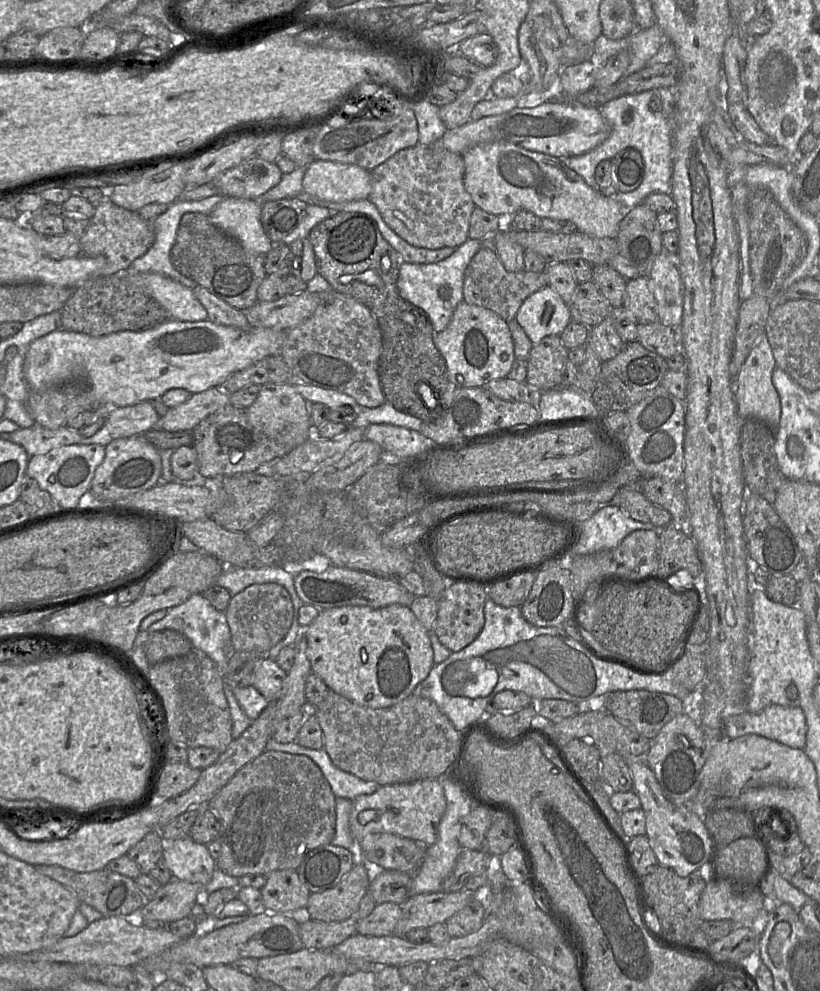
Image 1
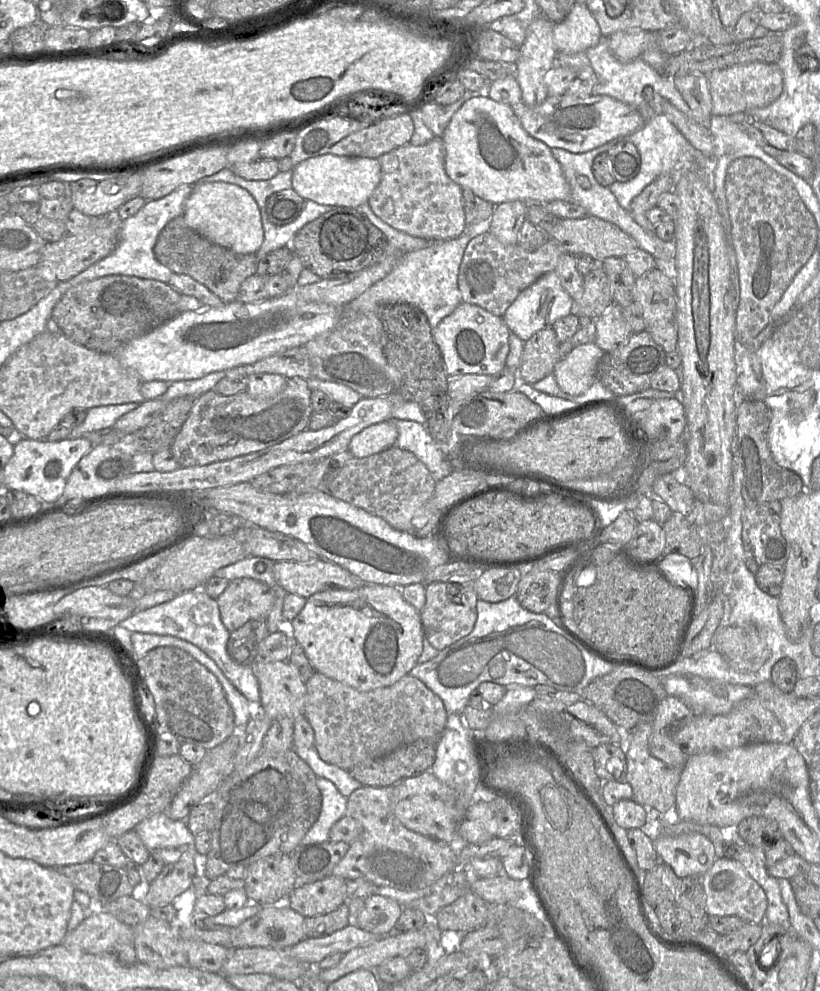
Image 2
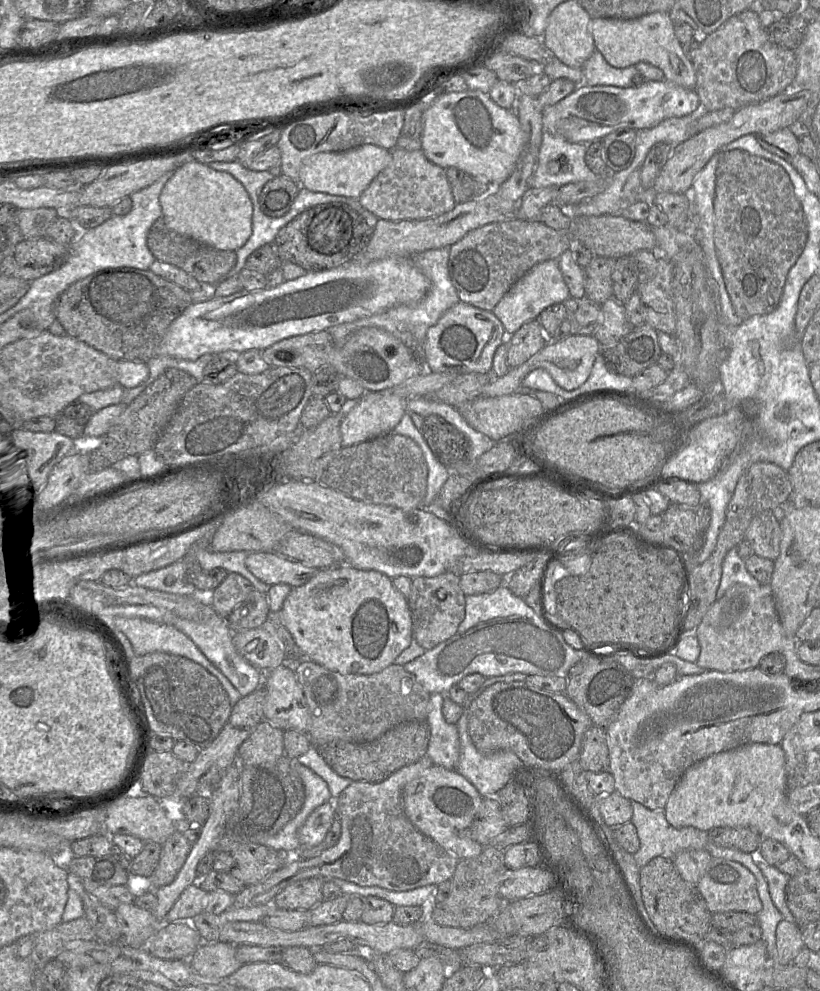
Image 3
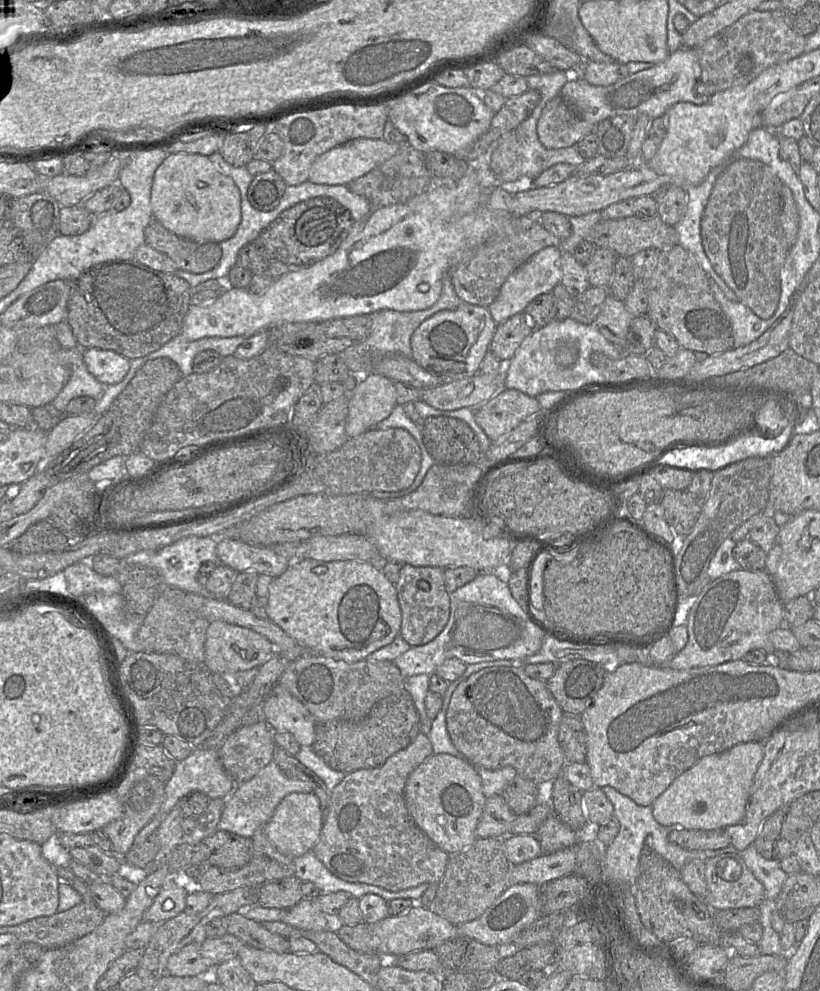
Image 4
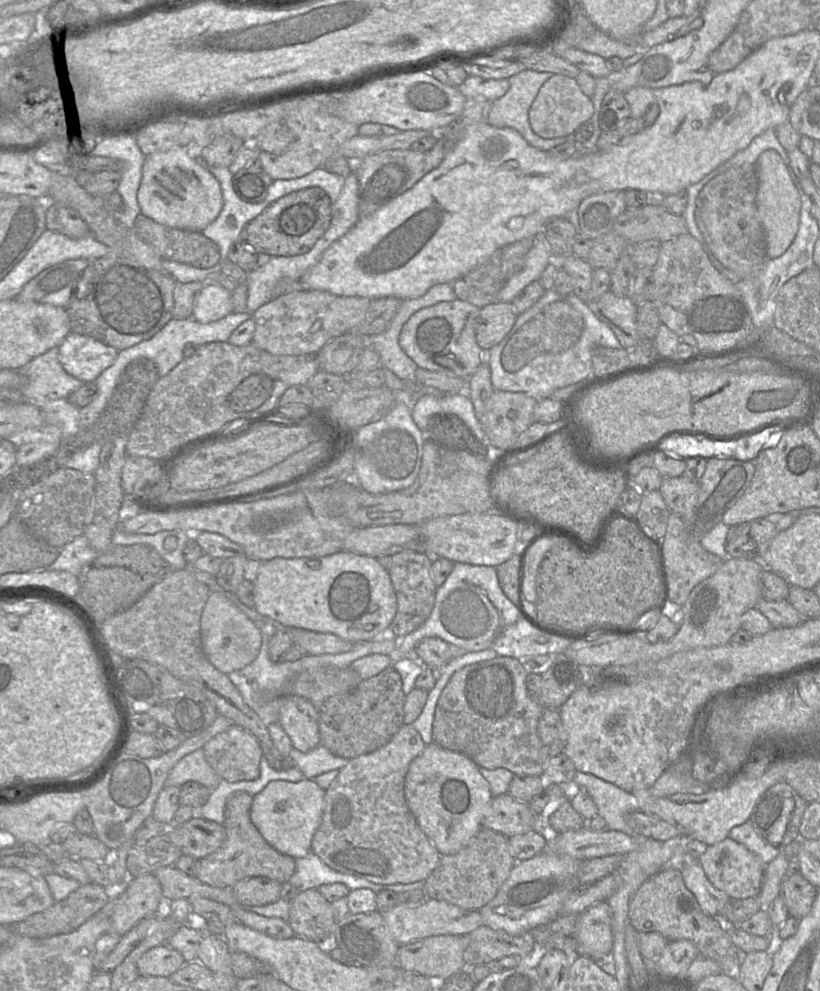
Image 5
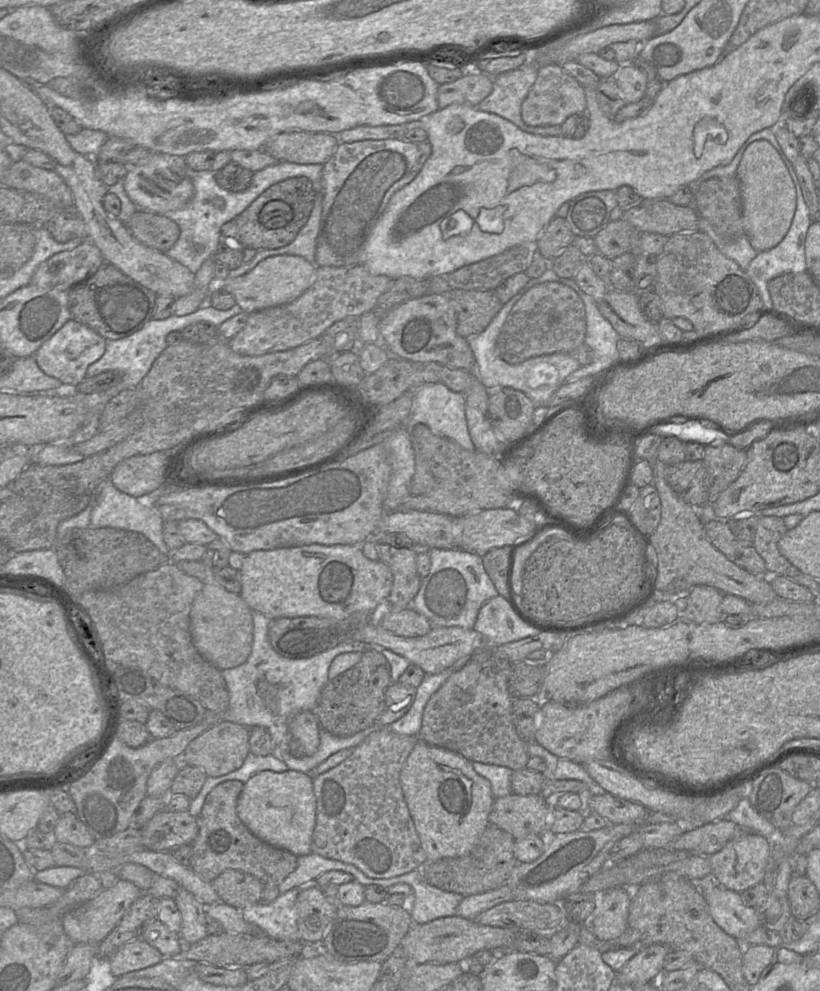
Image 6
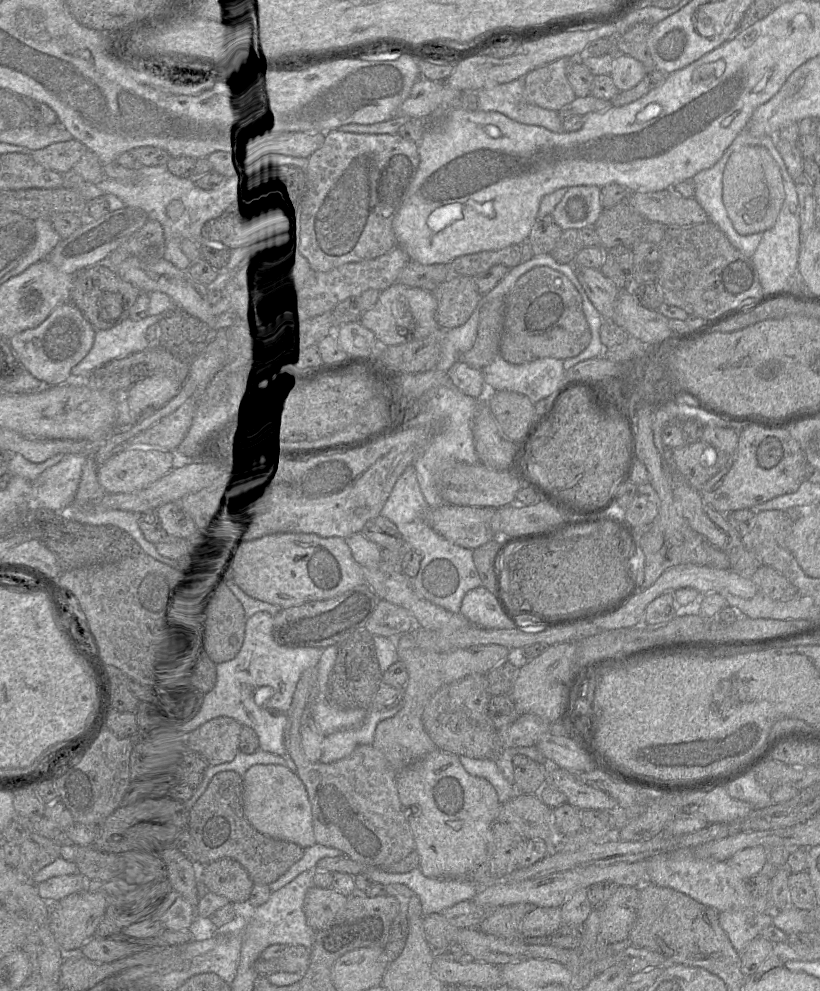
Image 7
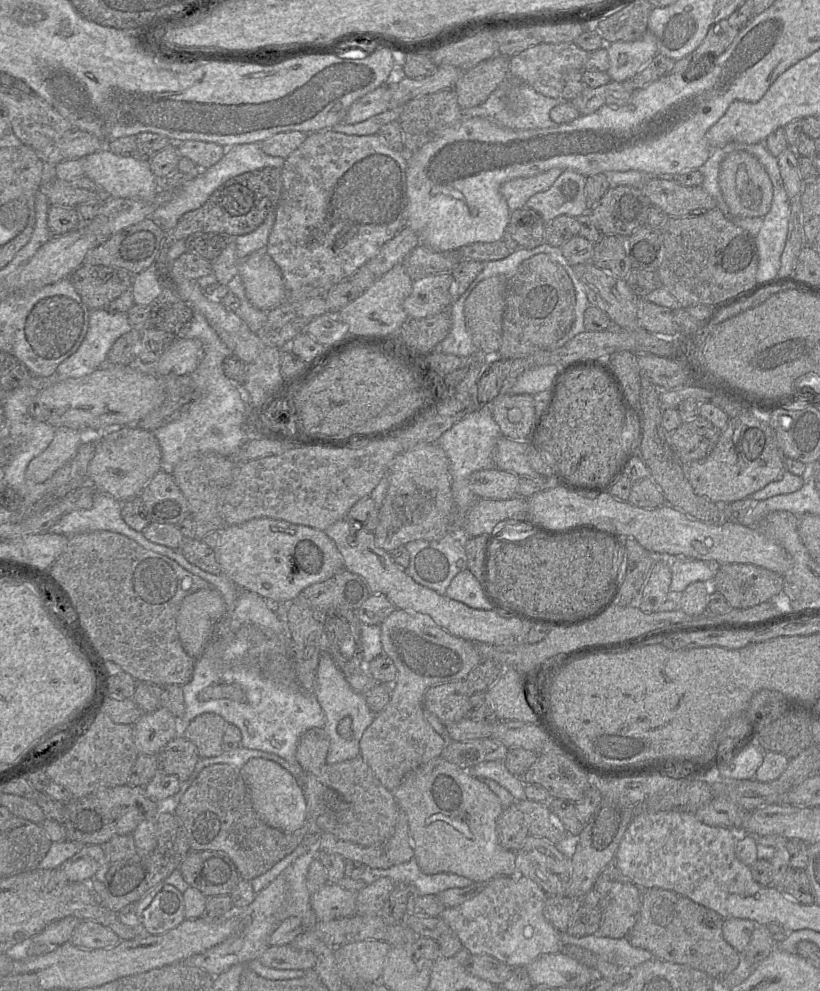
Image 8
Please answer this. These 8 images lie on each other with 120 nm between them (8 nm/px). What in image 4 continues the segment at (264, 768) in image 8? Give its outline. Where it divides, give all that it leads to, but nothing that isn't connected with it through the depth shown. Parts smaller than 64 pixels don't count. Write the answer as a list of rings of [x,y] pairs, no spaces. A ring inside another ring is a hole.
[[[290,793],[277,805],[270,820],[262,827],[268,840],[284,855],[301,856],[317,843],[322,828],[323,816],[318,797],[312,793]]]

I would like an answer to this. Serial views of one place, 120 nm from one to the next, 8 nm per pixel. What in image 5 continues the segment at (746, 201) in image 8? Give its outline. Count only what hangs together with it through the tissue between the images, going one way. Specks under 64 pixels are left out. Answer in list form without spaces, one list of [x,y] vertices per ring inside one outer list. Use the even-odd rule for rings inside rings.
[[[766,150],[761,153],[757,162],[759,186],[756,195],[756,207],[759,220],[764,230],[767,257],[780,257],[794,241],[800,222],[801,199],[794,185],[788,169],[775,150]]]

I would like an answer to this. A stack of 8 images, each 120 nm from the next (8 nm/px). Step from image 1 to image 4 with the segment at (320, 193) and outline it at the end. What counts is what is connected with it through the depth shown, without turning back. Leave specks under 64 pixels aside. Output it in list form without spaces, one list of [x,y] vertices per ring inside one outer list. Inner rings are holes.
[[[388,119],[383,139],[356,138],[318,156],[310,168],[308,180],[316,184],[348,185],[392,158],[400,145],[408,145],[408,140]]]

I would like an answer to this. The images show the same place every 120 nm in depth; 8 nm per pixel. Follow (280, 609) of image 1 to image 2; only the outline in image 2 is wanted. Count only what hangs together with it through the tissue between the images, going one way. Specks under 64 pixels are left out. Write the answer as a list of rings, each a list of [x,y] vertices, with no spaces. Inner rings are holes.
[[[240,578],[230,581],[216,601],[224,626],[228,632],[233,632],[249,620],[266,620],[274,607],[275,597],[266,584]]]

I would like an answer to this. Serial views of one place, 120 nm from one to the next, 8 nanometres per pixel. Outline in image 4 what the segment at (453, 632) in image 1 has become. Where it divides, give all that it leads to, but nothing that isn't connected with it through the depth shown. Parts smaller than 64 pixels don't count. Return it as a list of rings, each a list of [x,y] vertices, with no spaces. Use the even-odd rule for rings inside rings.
[[[403,564],[394,586],[401,609],[399,635],[411,647],[429,643],[442,632],[450,617],[450,593],[445,588],[444,569]]]

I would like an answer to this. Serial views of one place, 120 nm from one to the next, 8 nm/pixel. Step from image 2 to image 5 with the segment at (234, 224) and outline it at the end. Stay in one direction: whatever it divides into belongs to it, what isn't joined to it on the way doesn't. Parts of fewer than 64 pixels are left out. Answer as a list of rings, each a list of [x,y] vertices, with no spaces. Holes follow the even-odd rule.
[[[173,147],[146,156],[137,201],[141,213],[164,226],[202,232],[220,214],[223,195],[219,181],[204,169],[194,156],[194,152],[184,147]]]

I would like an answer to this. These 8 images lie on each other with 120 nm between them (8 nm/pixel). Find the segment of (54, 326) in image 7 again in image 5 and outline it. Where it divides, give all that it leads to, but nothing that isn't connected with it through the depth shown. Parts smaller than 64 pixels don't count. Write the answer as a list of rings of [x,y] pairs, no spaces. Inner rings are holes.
[[[70,332],[58,346],[58,358],[67,373],[82,382],[95,381],[116,360],[118,351],[90,336]]]

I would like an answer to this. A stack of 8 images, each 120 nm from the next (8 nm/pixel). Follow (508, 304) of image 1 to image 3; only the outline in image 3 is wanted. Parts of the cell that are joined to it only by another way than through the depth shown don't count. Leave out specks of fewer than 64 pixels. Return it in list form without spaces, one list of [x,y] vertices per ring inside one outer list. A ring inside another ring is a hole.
[[[517,217],[486,224],[471,230],[463,238],[449,247],[448,269],[459,300],[483,310],[493,311],[494,307],[530,268],[535,264],[559,259],[561,254],[572,248],[572,240],[567,232],[560,232],[546,226],[542,221],[526,221]]]

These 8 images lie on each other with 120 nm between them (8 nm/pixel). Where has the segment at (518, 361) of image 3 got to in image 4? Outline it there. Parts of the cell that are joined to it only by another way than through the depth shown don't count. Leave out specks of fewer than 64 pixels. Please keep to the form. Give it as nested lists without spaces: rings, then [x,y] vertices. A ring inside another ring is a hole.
[[[526,313],[515,314],[497,325],[489,350],[498,360],[510,360],[535,328]]]

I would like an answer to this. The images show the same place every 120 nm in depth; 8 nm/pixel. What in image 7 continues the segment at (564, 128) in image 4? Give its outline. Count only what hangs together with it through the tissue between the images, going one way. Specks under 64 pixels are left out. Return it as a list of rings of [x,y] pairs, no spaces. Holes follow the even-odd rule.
[[[563,57],[527,73],[523,78],[526,101],[558,112],[575,100],[567,78],[567,68],[575,59]]]

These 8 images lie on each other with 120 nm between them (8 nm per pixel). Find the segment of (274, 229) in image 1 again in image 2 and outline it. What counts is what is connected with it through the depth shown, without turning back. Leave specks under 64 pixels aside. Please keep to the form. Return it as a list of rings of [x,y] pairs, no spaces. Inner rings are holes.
[[[293,188],[275,192],[266,201],[266,214],[275,225],[286,225],[300,215],[305,199]]]

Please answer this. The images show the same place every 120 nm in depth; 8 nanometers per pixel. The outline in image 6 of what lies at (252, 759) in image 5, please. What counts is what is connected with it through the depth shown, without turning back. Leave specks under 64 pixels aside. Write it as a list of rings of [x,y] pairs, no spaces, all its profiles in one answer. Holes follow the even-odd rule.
[[[221,720],[191,741],[182,756],[187,764],[200,768],[207,776],[221,777],[239,769],[249,752],[249,728]]]

